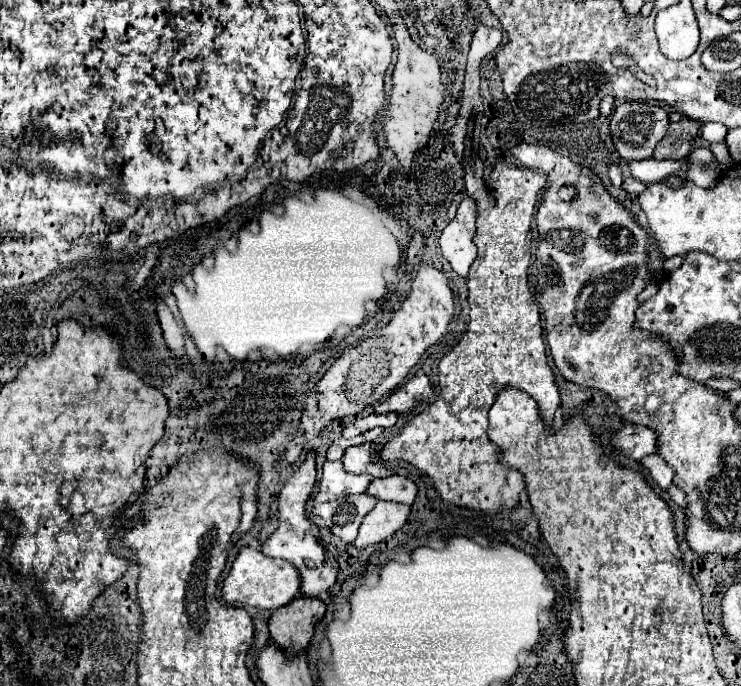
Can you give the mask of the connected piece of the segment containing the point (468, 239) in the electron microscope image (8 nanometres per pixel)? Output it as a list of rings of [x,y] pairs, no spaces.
[[[464,196],[460,202],[460,212],[456,210],[456,218],[444,228],[440,236],[442,256],[462,278],[468,276],[470,264],[476,258],[476,246],[472,244],[472,236],[476,232],[474,222],[476,222],[476,204],[470,196]]]

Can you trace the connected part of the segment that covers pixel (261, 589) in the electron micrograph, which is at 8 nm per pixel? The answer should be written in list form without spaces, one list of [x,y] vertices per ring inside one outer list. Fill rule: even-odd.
[[[246,546],[238,552],[232,570],[228,572],[222,584],[222,600],[234,606],[276,610],[280,606],[286,606],[292,598],[296,598],[298,590],[300,590],[300,574],[296,572],[296,568],[292,568],[292,564],[280,558],[266,558],[260,550]]]

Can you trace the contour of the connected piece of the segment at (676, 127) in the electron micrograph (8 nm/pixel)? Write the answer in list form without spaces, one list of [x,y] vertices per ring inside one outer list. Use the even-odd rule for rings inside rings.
[[[684,120],[670,124],[666,136],[658,142],[654,150],[656,160],[682,160],[688,156],[692,148],[692,136],[690,132],[694,130],[694,124],[686,124]]]

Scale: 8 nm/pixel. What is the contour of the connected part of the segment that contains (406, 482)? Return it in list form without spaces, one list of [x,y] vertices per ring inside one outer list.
[[[388,476],[388,478],[376,478],[370,482],[368,490],[370,496],[378,500],[390,500],[390,502],[400,502],[400,504],[412,504],[416,498],[416,484],[410,478],[404,476]]]

